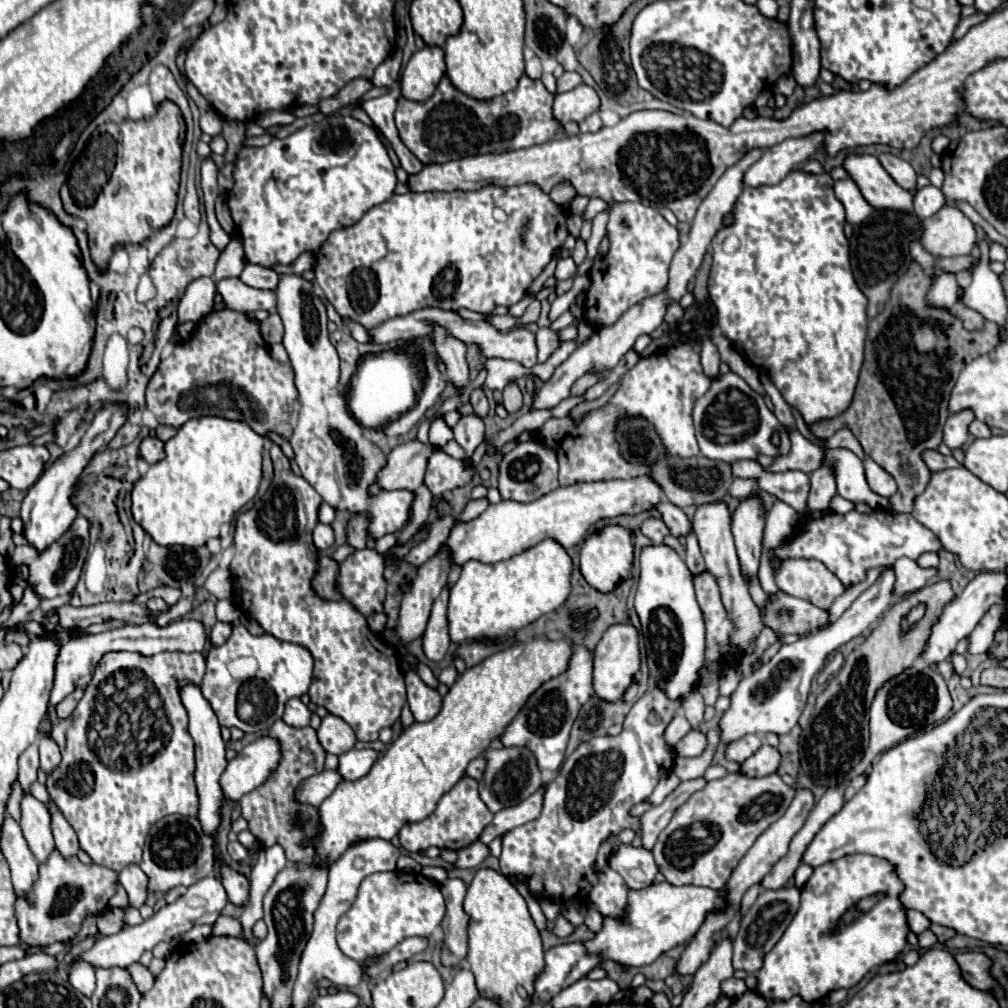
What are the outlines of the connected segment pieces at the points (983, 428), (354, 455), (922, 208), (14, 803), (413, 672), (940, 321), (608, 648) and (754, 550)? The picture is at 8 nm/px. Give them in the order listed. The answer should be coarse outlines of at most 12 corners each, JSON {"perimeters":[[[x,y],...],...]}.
{"perimeters":[[[973,420],[969,434],[975,438],[989,438],[991,430],[987,424]],[[283,274],[301,476],[367,536],[403,532],[415,494],[371,494],[387,454],[339,390],[326,305]],[[935,186],[913,196],[919,218],[929,218],[945,206],[945,196]],[[13,782],[7,812],[19,820],[21,810],[19,802],[23,790],[17,782]],[[417,658],[405,674],[407,702],[417,722],[433,720],[443,698],[417,674]],[[917,262],[869,322],[849,428],[911,512],[959,372],[999,344],[925,304]],[[613,624],[595,648],[593,688],[623,700],[639,670],[637,630]],[[745,498],[731,532],[743,580],[757,578],[765,516],[759,498]]]}

